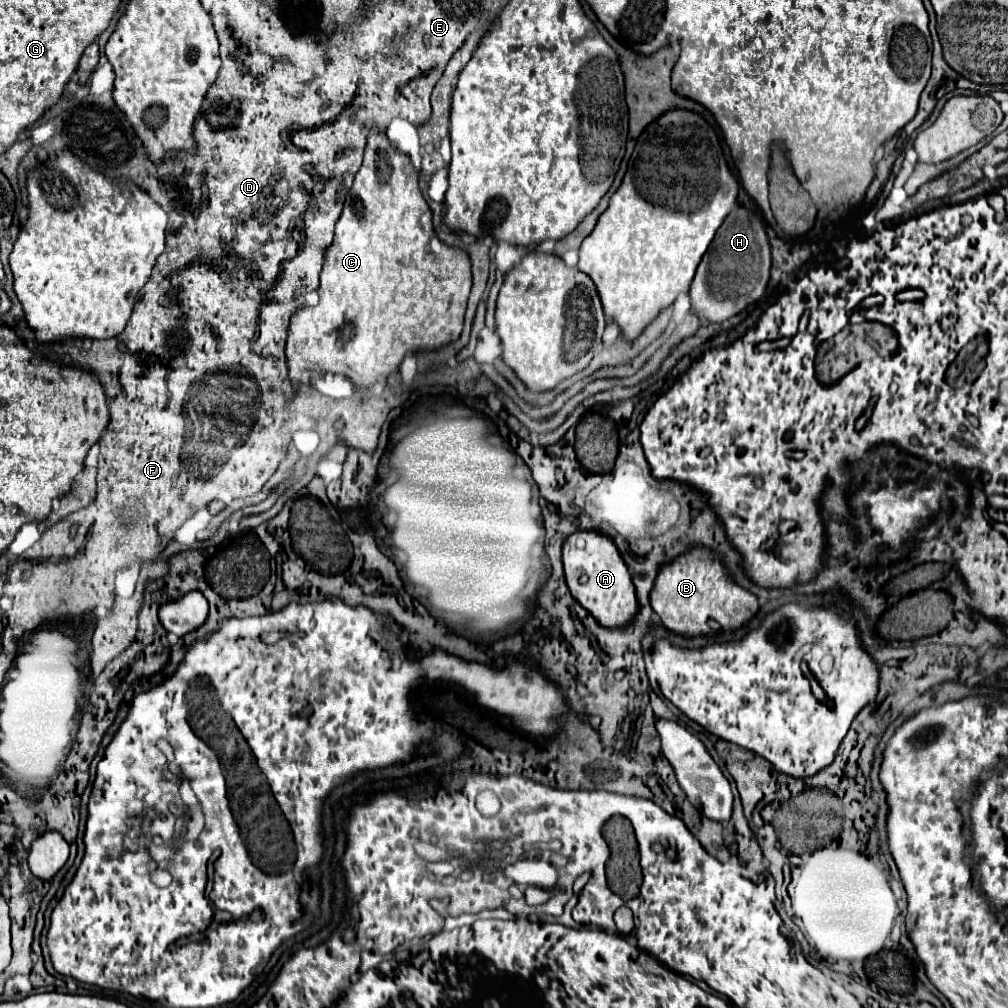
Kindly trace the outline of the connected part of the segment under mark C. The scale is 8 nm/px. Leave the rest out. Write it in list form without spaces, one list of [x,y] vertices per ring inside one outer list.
[[[372,130],[368,136],[368,144],[364,150],[364,162],[360,166],[360,170],[356,172],[354,178],[354,186],[352,190],[346,194],[346,202],[344,202],[344,210],[342,216],[336,222],[336,232],[334,232],[334,242],[332,246],[326,250],[324,256],[324,268],[322,268],[322,276],[320,276],[320,302],[314,308],[302,308],[292,316],[290,322],[290,334],[288,334],[288,344],[286,344],[286,358],[288,358],[288,370],[290,370],[290,382],[294,386],[294,390],[298,390],[300,384],[310,382],[312,374],[342,374],[346,376],[360,392],[368,392],[380,378],[388,378],[390,374],[398,372],[398,366],[402,364],[404,356],[408,352],[426,352],[426,350],[436,350],[442,348],[450,342],[456,342],[460,338],[462,332],[462,324],[464,324],[464,312],[466,312],[466,302],[468,302],[468,294],[470,294],[470,286],[472,286],[472,272],[470,272],[470,260],[468,254],[464,250],[454,250],[452,246],[442,244],[432,228],[432,210],[426,204],[422,192],[420,192],[420,182],[418,182],[418,174],[410,162],[408,156],[398,154],[390,144],[386,134],[382,134],[380,130]]]

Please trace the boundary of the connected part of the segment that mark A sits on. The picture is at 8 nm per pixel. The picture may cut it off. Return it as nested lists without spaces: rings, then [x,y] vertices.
[[[576,532],[562,548],[566,584],[572,596],[604,628],[626,628],[638,614],[638,600],[626,564],[610,538],[598,532]]]

